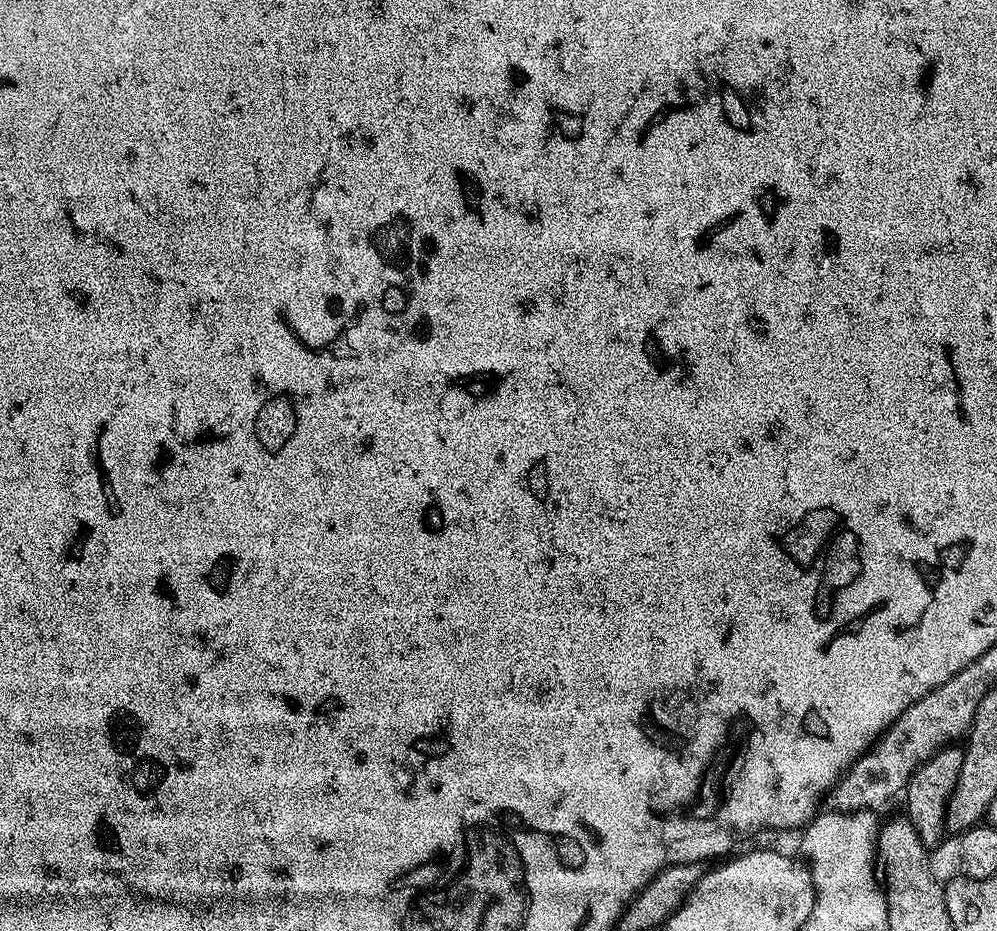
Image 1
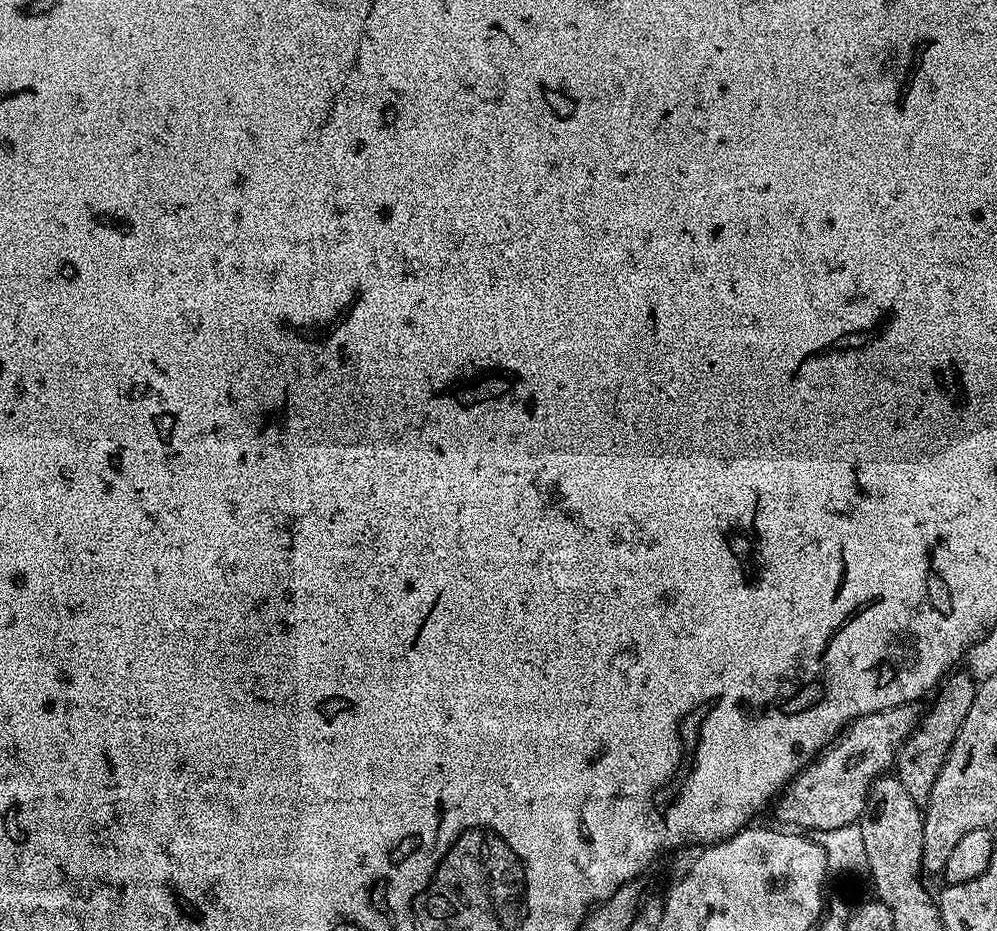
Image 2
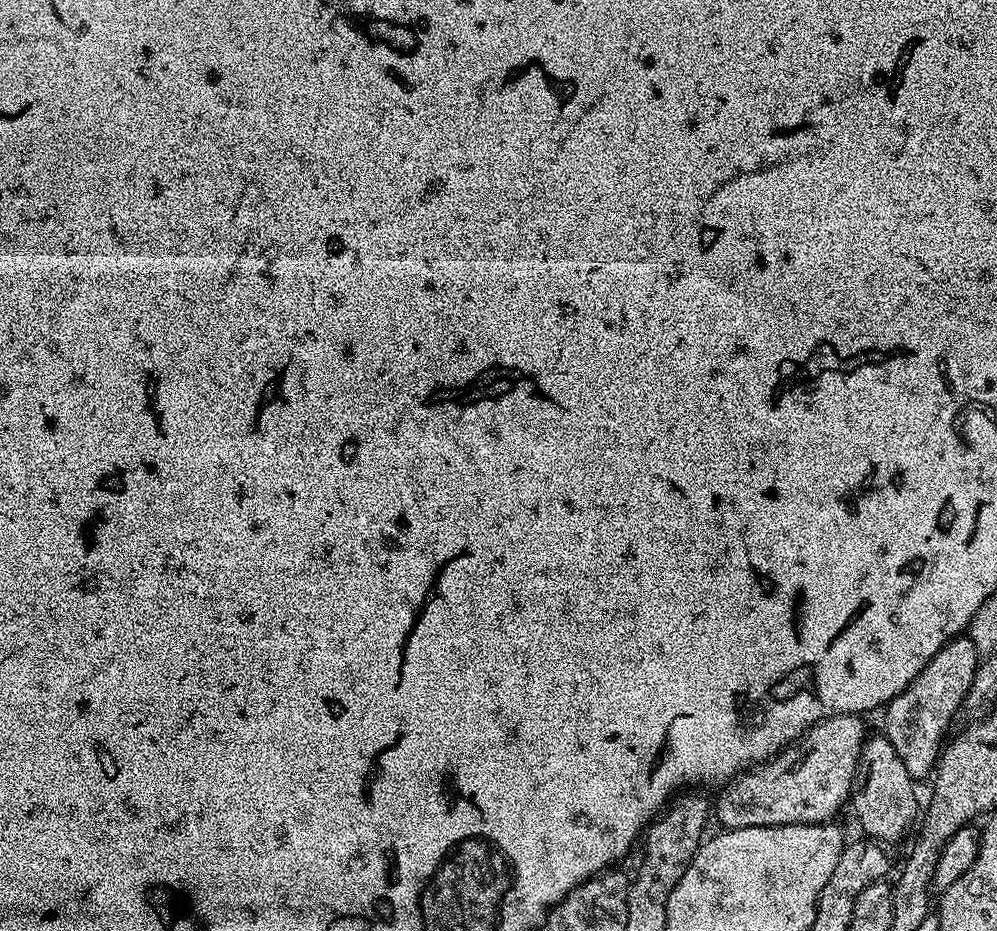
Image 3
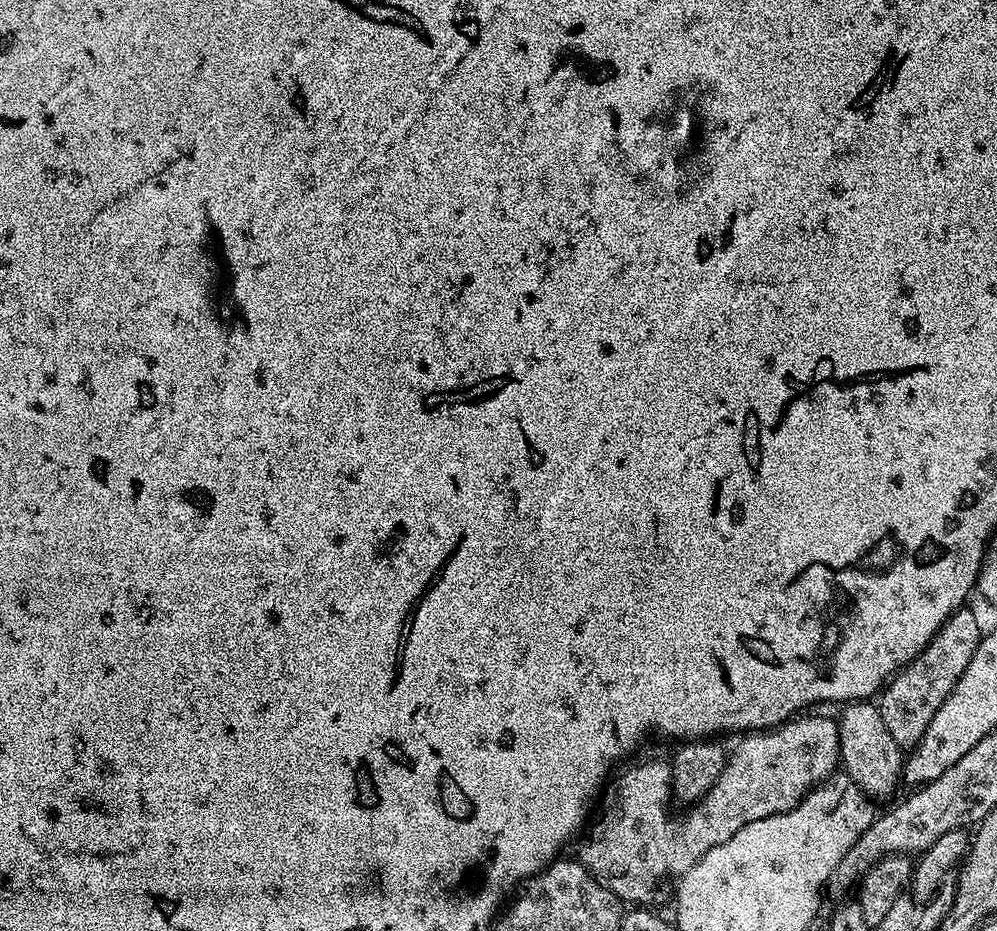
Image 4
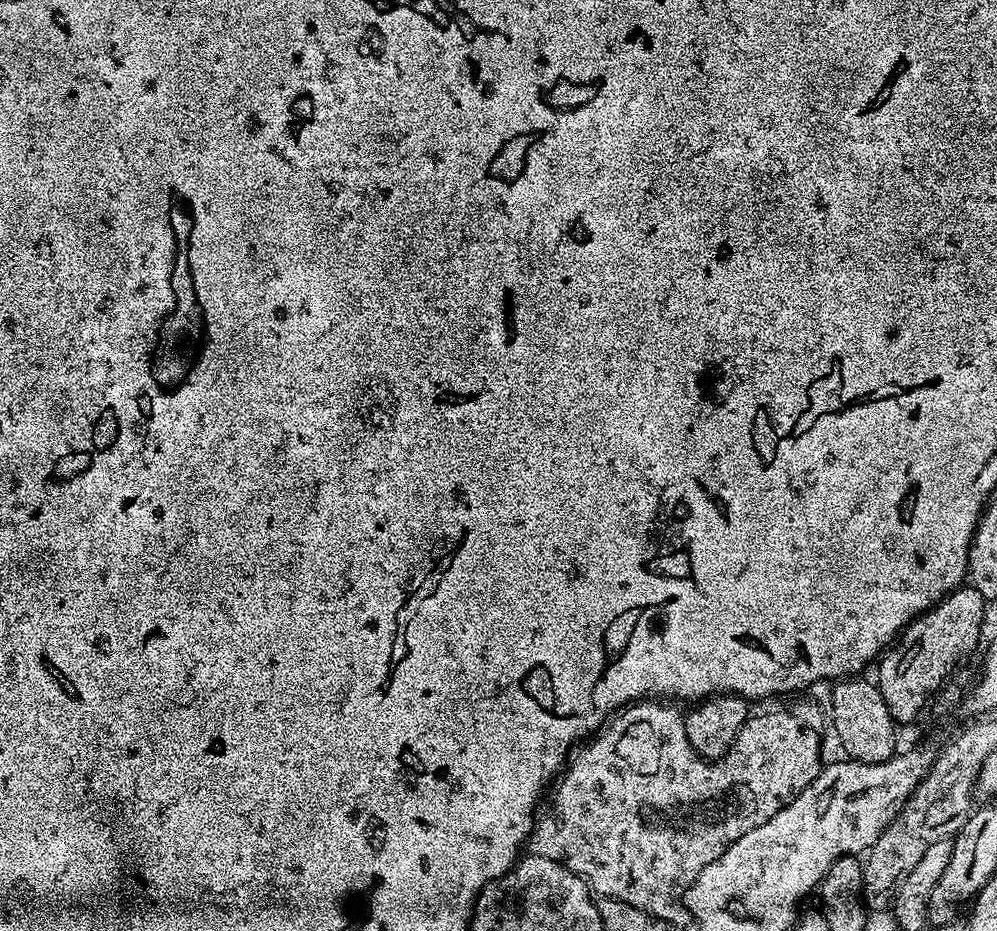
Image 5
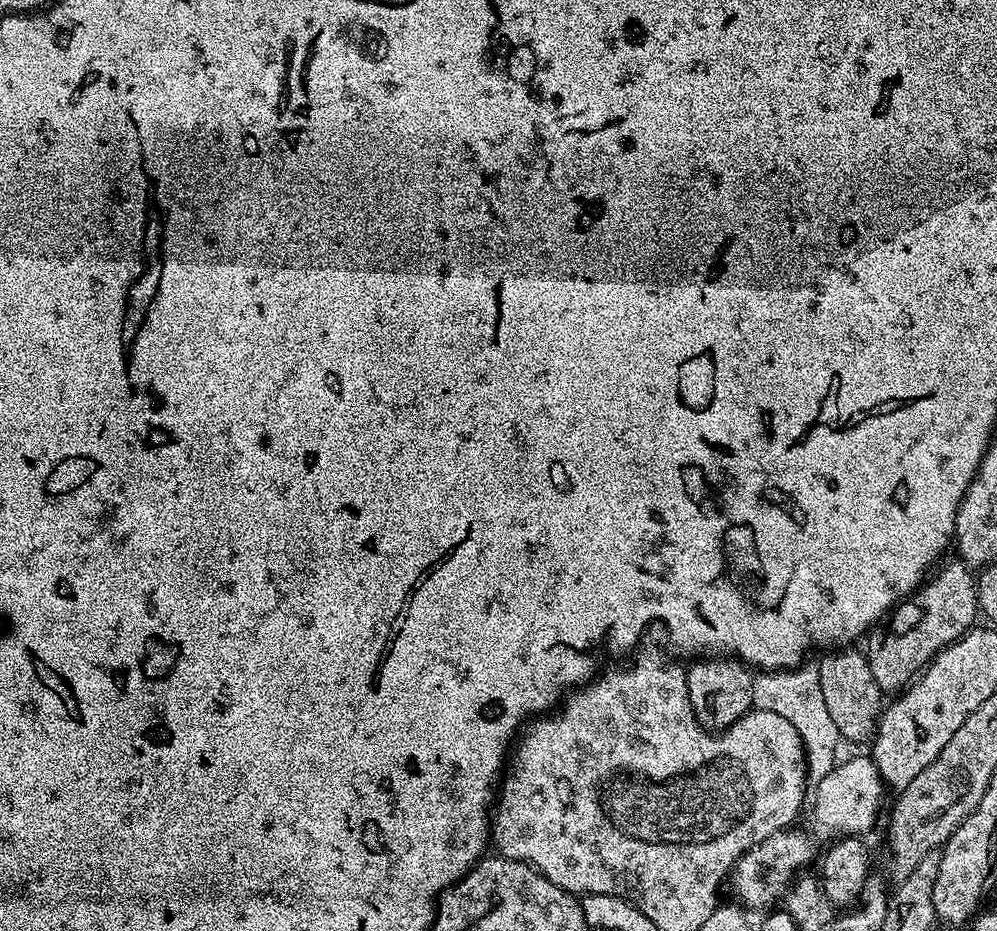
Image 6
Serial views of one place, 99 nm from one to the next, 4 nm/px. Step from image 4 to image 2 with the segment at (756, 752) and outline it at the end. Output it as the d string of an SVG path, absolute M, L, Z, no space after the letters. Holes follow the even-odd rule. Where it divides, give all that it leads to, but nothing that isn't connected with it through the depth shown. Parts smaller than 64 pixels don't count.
M903 704L852 721L780 793L774 809L777 818L784 823L781 825L795 826L815 834L857 823L864 812L864 802L868 799L870 786L895 765L900 745L920 723L922 712L918 709L916 704Z

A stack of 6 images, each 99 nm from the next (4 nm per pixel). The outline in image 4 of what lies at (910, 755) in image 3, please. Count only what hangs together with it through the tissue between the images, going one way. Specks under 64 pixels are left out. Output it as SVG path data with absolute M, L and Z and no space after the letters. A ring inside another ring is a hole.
M959 608L938 634L934 634L932 641L884 685L878 696L878 707L882 722L886 722L890 735L900 748L915 748L922 734L926 734L926 726L930 726L934 714L938 714L942 702L950 698L954 686L958 686L958 678L962 678L966 666L970 666L970 658L974 658L974 650L978 650L980 637L977 619L970 608Z

